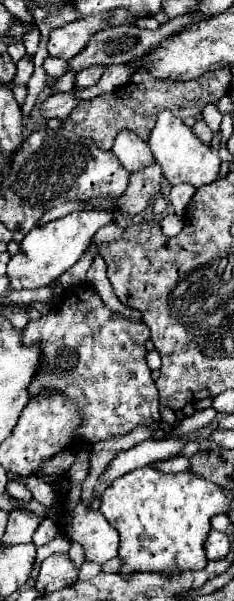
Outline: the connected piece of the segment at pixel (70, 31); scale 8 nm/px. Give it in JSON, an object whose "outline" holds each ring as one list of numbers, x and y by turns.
{"outline":[[99,16,93,18,81,18,75,20,67,26,55,28,49,34,49,42,47,42,47,50,51,56,55,58,63,58,63,60,71,60,73,56,77,56,89,42,89,38,97,32,101,32,103,28,109,28,107,24,103,24,103,20,99,20]]}

